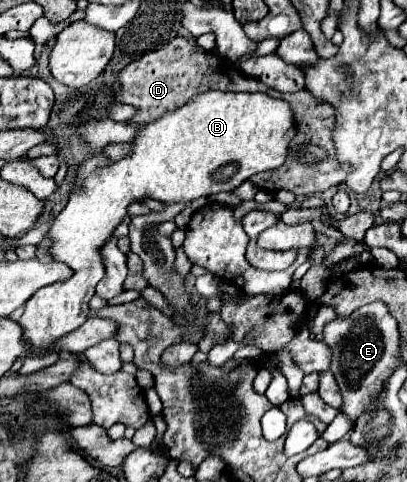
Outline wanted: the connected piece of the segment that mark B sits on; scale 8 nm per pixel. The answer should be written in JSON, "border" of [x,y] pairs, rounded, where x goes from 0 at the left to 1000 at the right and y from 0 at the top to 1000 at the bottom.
{"border":[[[514,187],[499,191],[494,199],[489,195],[474,199],[445,224],[410,232],[396,245],[356,257],[337,274],[322,315],[297,332],[273,336],[253,311],[219,320],[189,349],[184,386],[170,398],[165,427],[150,436],[150,444],[135,452],[130,469],[120,473],[125,535],[140,544],[160,544],[179,560],[179,573],[170,577],[170,585],[145,585],[140,593],[111,593],[111,602],[96,602],[91,610],[81,610],[81,618],[71,618],[71,627],[61,627],[47,672],[61,685],[66,718],[86,726],[91,739],[106,739],[150,697],[179,689],[214,664],[219,622],[233,610],[238,585],[258,568],[248,510],[258,510],[258,502],[278,490],[278,477],[302,461],[317,423],[351,419],[366,411],[396,419],[474,419],[479,411],[494,407],[528,407],[553,394],[577,394],[622,361],[686,349],[705,328],[705,307],[720,282],[725,282],[720,232],[700,207],[666,203],[661,195],[646,191],[612,195],[612,191]]]}

